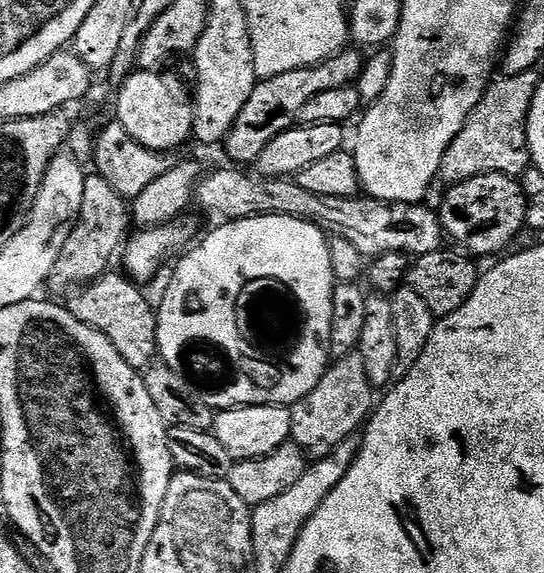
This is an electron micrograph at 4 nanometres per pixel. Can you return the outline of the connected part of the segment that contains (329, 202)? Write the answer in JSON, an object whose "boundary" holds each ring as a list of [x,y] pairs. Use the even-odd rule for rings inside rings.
{"boundary":[[[236,166],[220,168],[201,175],[196,184],[195,207],[220,224],[245,220],[251,216],[289,216],[318,226],[326,234],[350,242],[365,258],[400,252],[409,258],[439,252],[445,247],[444,228],[439,215],[427,208],[427,203],[387,204],[379,198],[360,200],[359,195],[331,196],[314,194],[298,186],[294,178],[262,176]],[[250,172],[250,173],[248,173]],[[332,232],[333,233],[332,233]]]}

